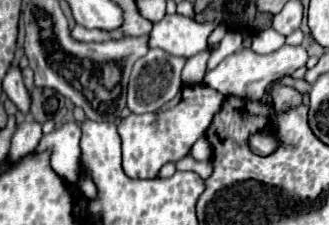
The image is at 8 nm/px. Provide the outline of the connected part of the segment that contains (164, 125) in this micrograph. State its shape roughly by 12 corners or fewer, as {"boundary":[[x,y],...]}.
{"boundary":[[184,87],[176,105],[118,125],[122,169],[156,179],[212,125],[224,95]]}

